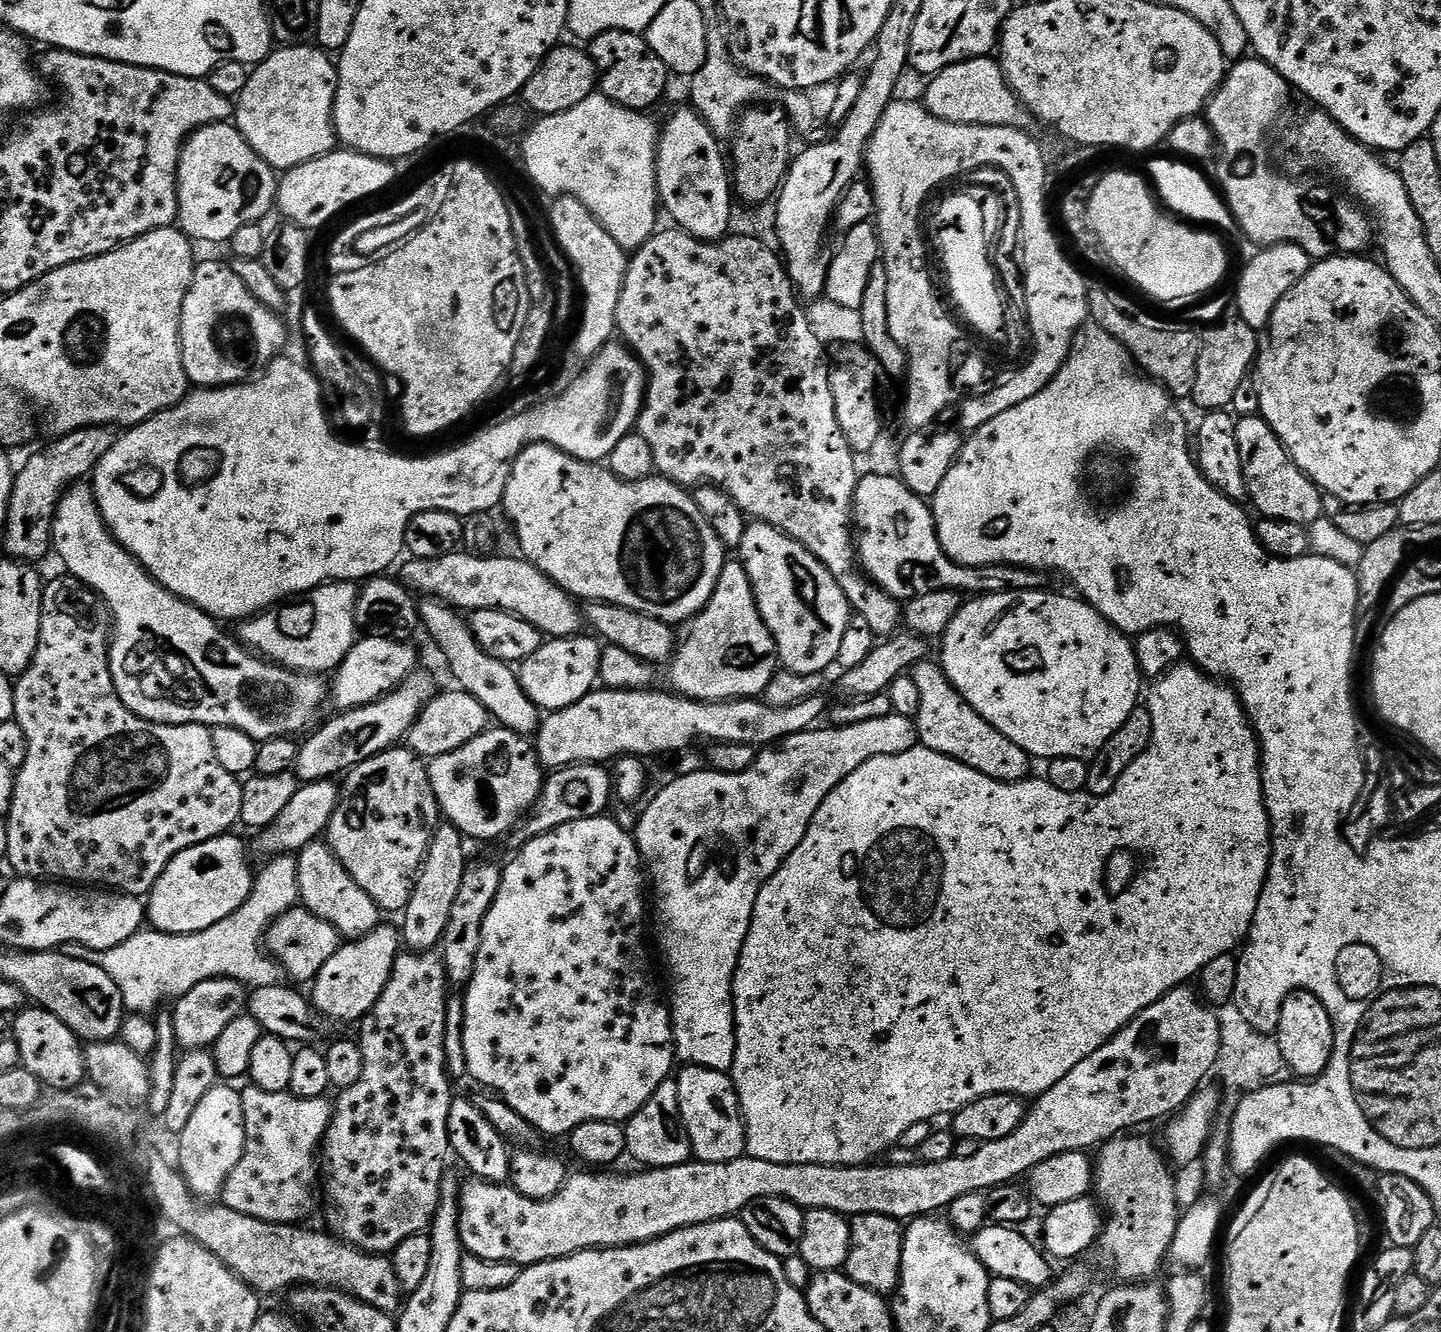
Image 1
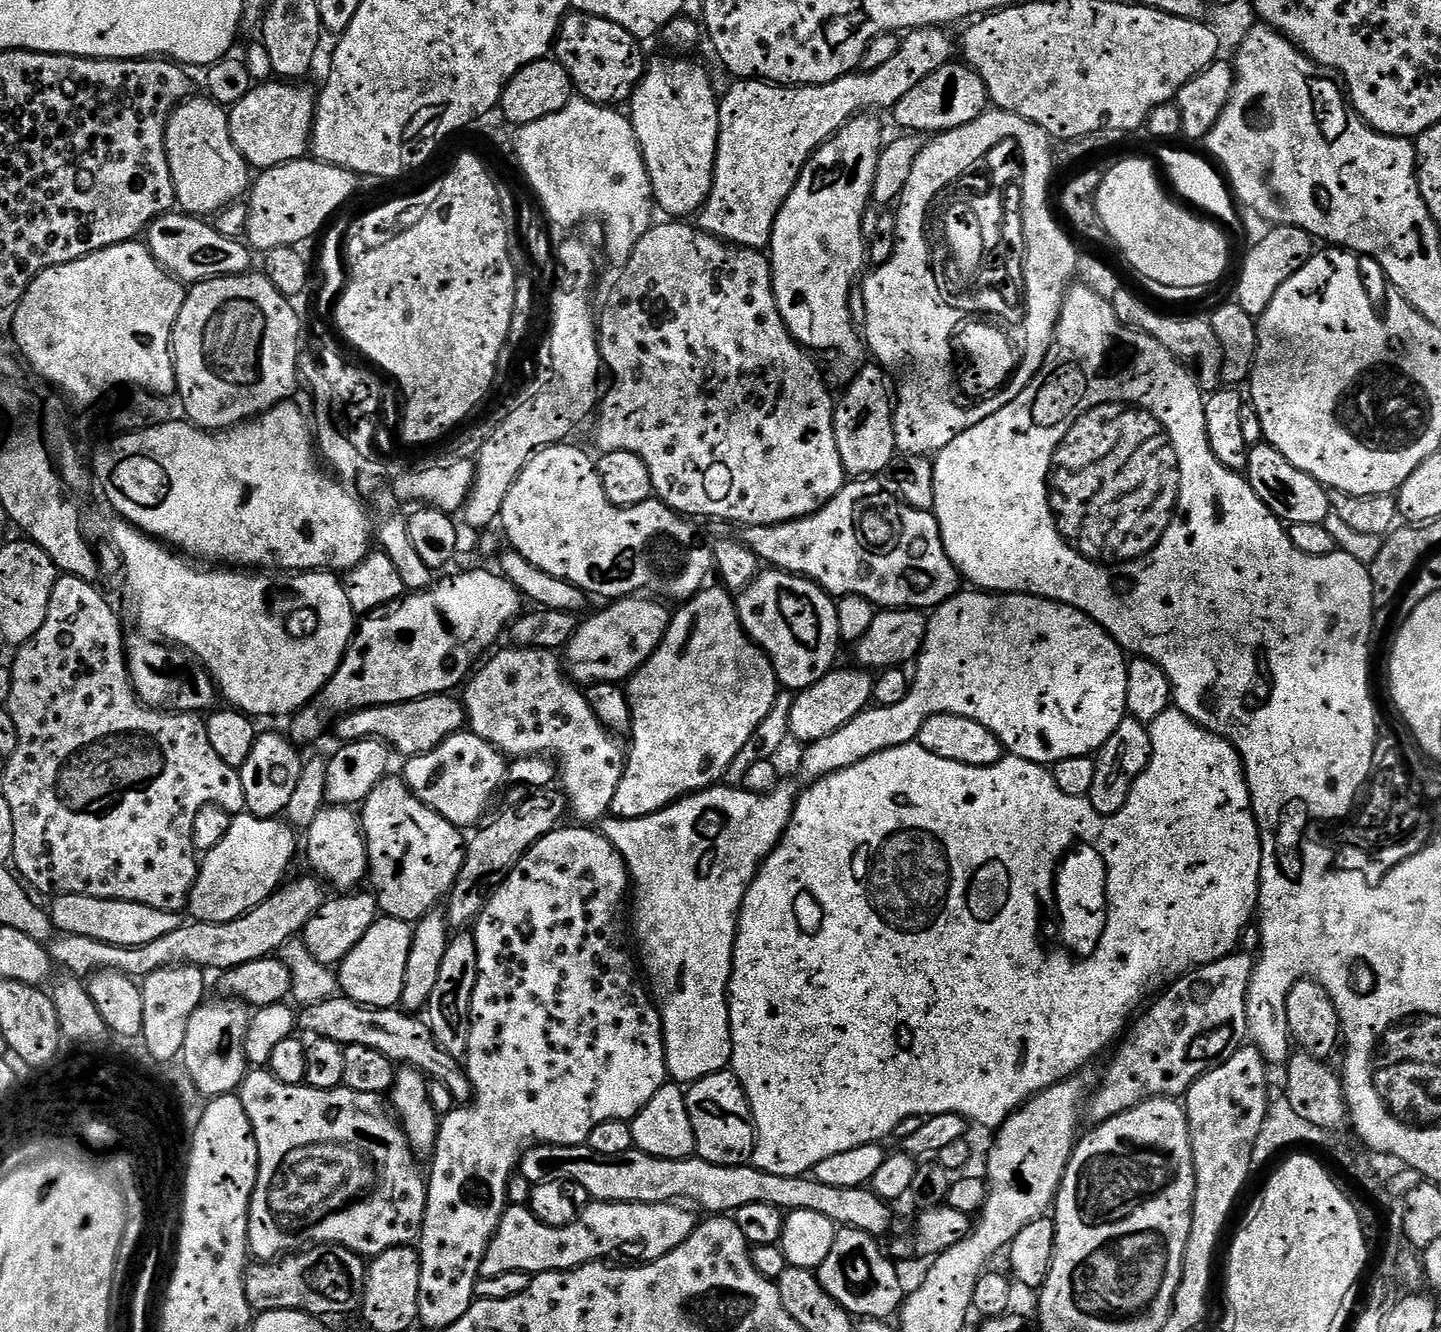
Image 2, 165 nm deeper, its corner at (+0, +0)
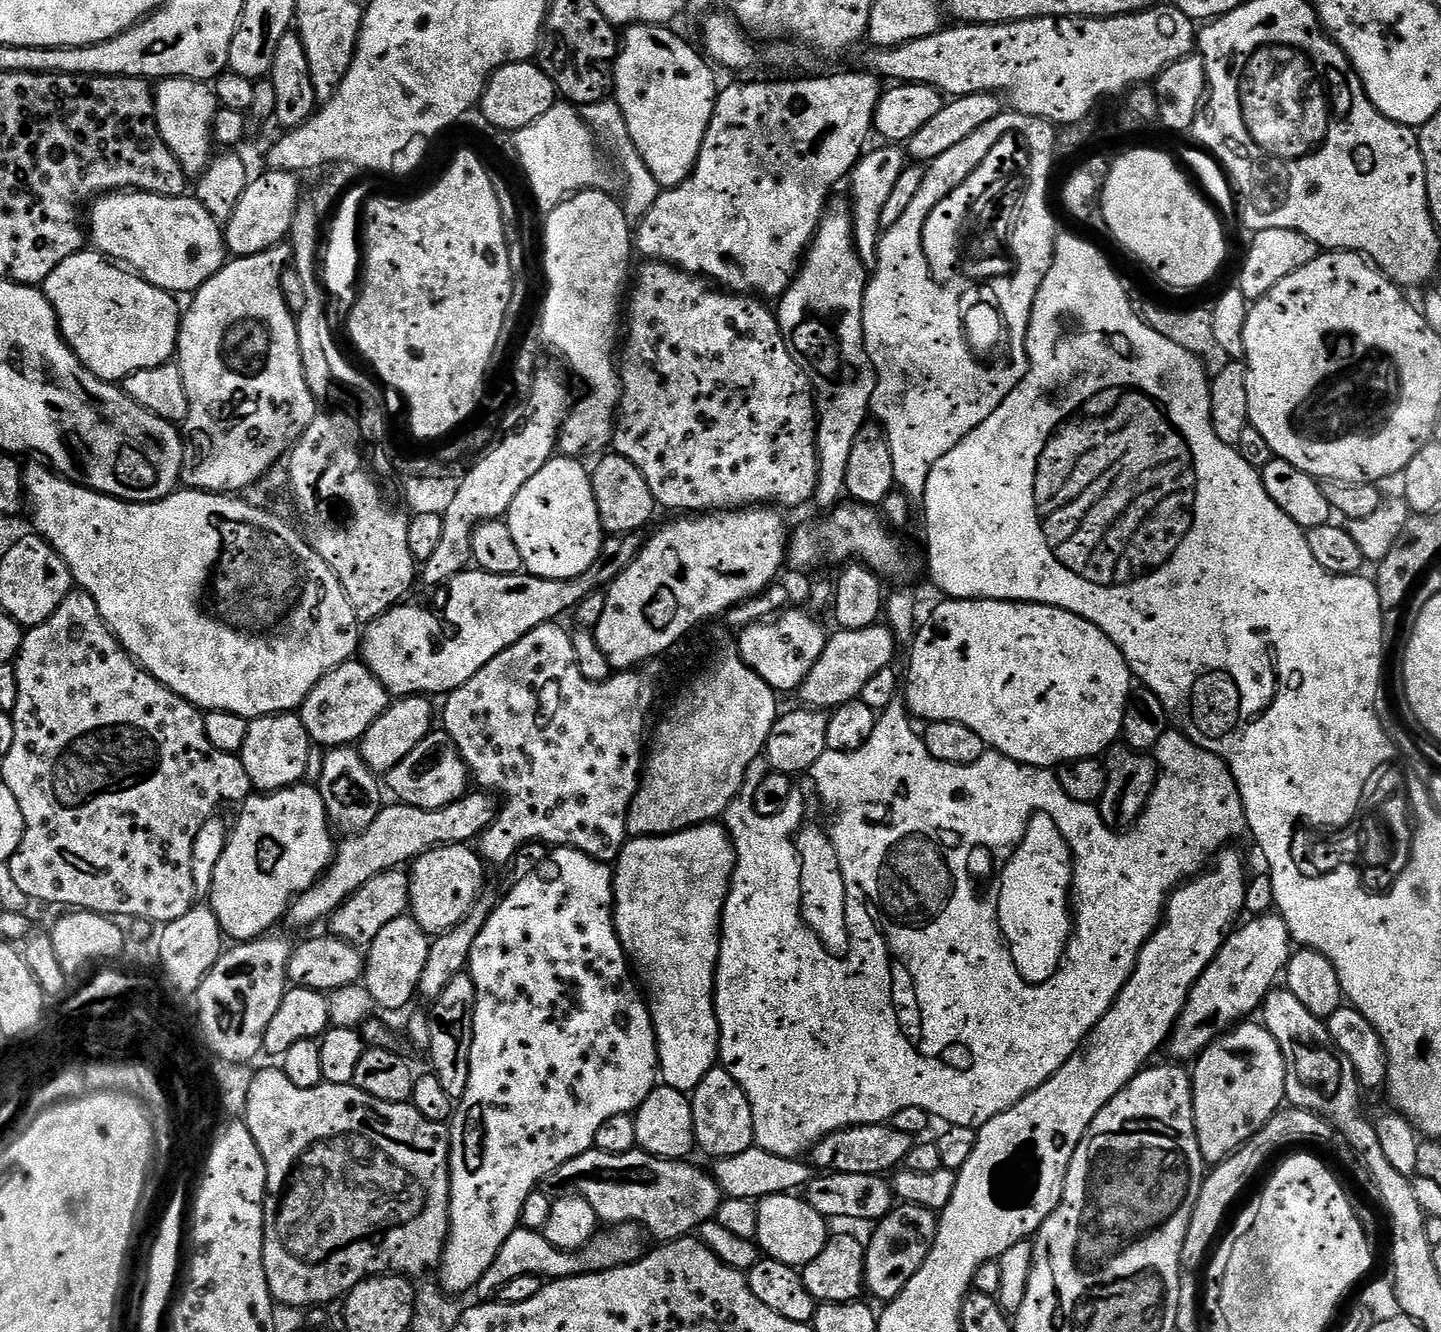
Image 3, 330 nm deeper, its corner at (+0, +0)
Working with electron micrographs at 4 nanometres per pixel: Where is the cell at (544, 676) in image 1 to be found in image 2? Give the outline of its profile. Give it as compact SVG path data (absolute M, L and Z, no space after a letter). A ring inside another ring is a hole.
M625 598L611 601L597 616L581 623L576 629L574 638L570 638L568 647L563 649L562 660L566 671L577 685L589 684L620 684L633 676L646 661L654 654L654 650L662 642L668 629L670 612L663 608L665 605L656 598Z

